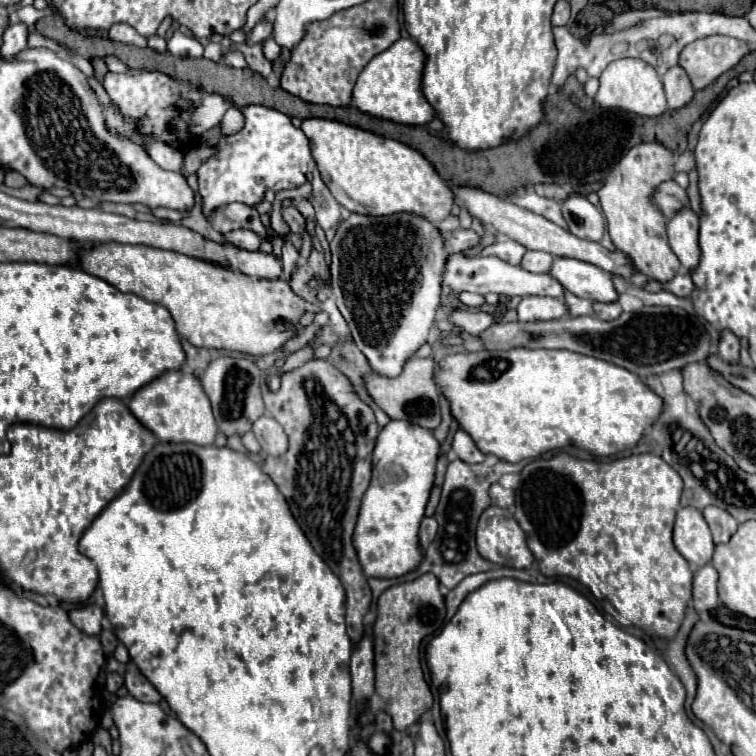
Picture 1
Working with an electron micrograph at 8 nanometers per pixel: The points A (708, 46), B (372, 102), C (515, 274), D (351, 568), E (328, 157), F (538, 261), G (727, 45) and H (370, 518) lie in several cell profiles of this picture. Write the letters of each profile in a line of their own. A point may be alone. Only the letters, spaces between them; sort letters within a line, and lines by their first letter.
A G
B
C
D
E
F
H

